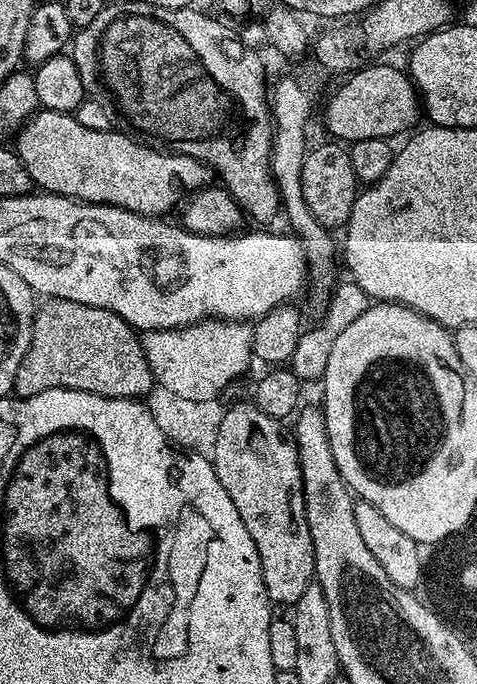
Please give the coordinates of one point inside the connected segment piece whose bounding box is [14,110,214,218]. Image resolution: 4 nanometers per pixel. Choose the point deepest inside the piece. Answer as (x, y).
(62, 156)

